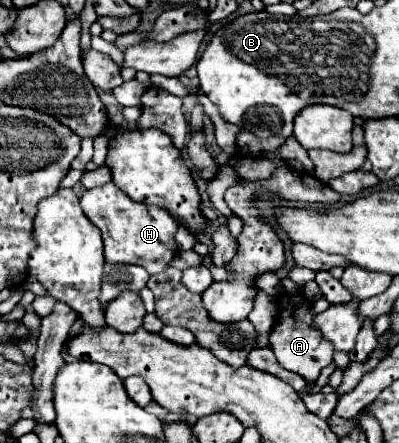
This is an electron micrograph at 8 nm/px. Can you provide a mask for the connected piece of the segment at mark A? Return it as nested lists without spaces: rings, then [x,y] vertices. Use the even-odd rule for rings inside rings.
[[[284,292],[280,296],[280,318],[270,334],[270,348],[282,368],[304,376],[306,382],[316,382],[322,368],[332,362],[334,352],[330,340],[324,340],[322,332],[316,326],[312,326],[312,322],[314,314],[310,300],[306,300],[302,294],[290,294],[290,292]]]

